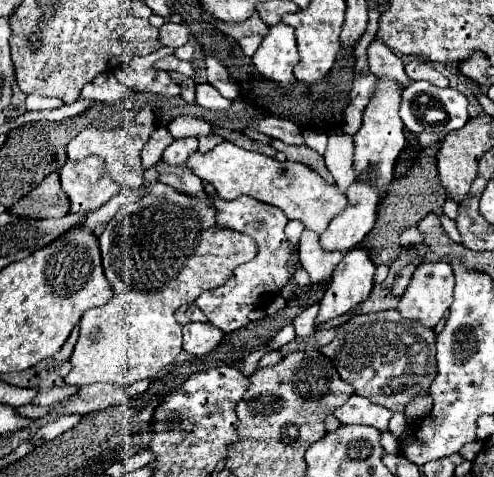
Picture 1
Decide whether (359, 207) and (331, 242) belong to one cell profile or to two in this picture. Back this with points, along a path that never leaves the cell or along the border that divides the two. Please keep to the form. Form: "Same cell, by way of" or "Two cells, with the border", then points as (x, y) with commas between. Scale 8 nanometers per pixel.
Same cell, by way of (344, 222)

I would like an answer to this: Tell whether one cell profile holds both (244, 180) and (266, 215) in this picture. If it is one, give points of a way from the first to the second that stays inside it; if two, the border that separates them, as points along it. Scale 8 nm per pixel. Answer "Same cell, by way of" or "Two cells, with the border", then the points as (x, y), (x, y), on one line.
Two cells, with the border (218, 196), (227, 201), (235, 200), (238, 196), (251, 196), (256, 200), (260, 200), (260, 202), (280, 208), (280, 210), (284, 211), (289, 221)

